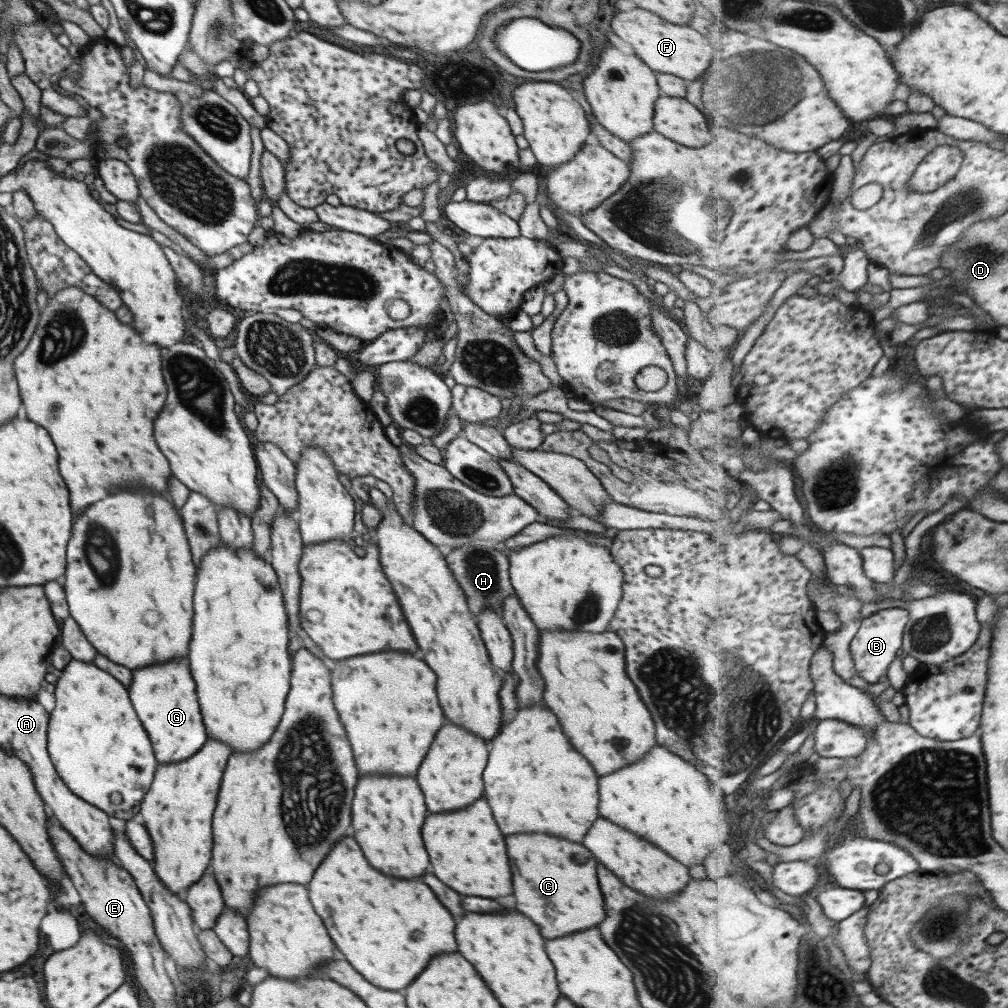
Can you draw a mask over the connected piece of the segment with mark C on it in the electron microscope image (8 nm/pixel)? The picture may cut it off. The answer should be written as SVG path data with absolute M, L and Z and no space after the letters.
M515 834L505 838L511 864L515 910L525 914L543 938L561 938L601 924L603 898L595 878L595 858L579 844L545 834Z

